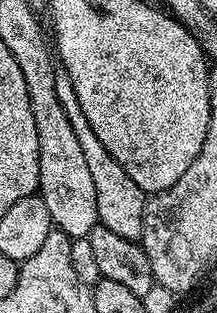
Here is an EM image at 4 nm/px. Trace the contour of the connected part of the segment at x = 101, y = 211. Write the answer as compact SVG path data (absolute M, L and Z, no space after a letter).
M63 70L55 71L55 95L59 97L59 106L63 106L63 111L71 121L71 127L75 129L75 138L79 138L83 158L87 158L87 170L91 173L95 185L95 206L99 223L123 238L140 241L147 193L139 186L135 186L131 174L127 174L127 170L123 170L123 166L119 166L119 162L115 162L111 154L107 154L107 146L103 146L103 142L95 138L91 122L87 122L83 106L79 106L79 98L75 98L75 86L71 86L71 78Z

